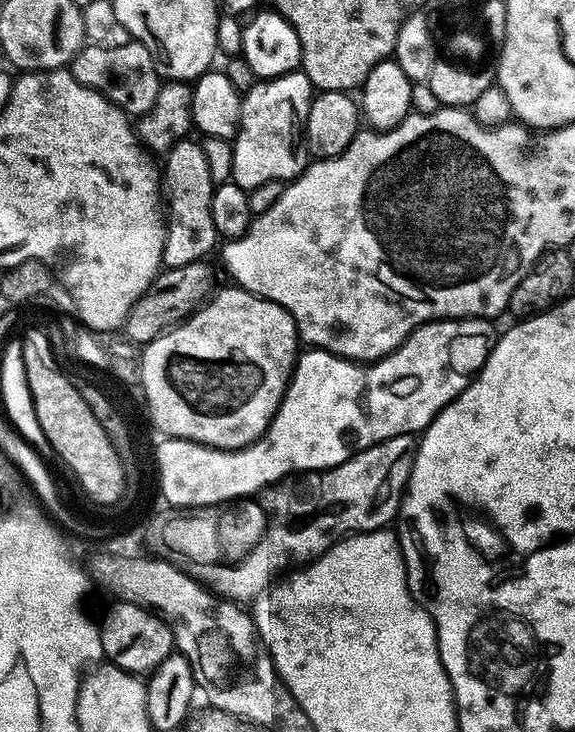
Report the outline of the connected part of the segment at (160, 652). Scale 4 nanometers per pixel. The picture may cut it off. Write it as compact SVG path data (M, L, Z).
M125 600L112 602L104 621L99 621L100 641L104 651L103 659L107 663L135 674L150 674L165 660L173 655L174 641L172 631L166 626L161 616L148 608L134 606Z

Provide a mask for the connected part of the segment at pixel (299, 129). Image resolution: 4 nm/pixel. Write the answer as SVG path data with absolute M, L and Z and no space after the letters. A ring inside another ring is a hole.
M303 70L261 79L250 91L243 93L240 102L240 128L236 131L232 144L231 183L251 190L262 186L262 182L291 182L304 171L304 127L313 95L312 83Z

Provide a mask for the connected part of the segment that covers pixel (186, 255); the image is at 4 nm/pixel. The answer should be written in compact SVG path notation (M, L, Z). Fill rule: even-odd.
M185 138L176 143L166 154L168 160L162 164L162 180L166 185L166 231L164 233L164 249L162 258L164 268L177 268L178 266L190 266L190 262L198 262L207 257L207 252L218 243L218 237L214 230L214 217L210 214L210 198L214 187L210 178L209 163L203 154L203 146L192 138Z

